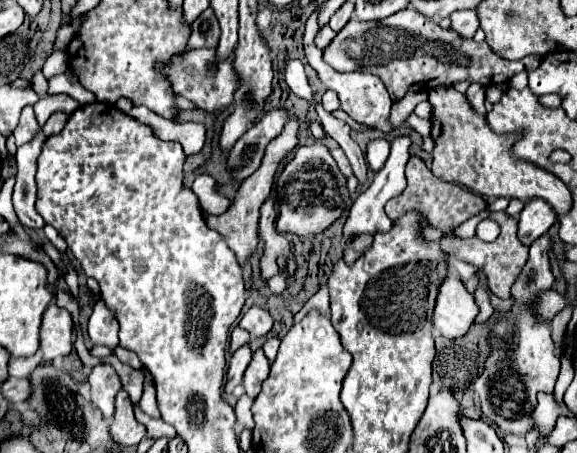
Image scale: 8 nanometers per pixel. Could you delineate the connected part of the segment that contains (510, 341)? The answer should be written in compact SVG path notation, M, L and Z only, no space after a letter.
M548 236L538 238L538 242L530 246L530 258L512 286L512 298L516 302L514 310L510 310L506 316L500 316L494 324L490 336L490 354L484 360L484 372L474 384L476 392L480 394L484 416L488 416L488 420L508 434L526 436L532 430L530 414L536 404L536 394L554 392L560 372L560 358L554 354L550 322L538 322L538 318L534 318L536 296L544 290L550 290L554 284L550 270L550 250L552 242Z

